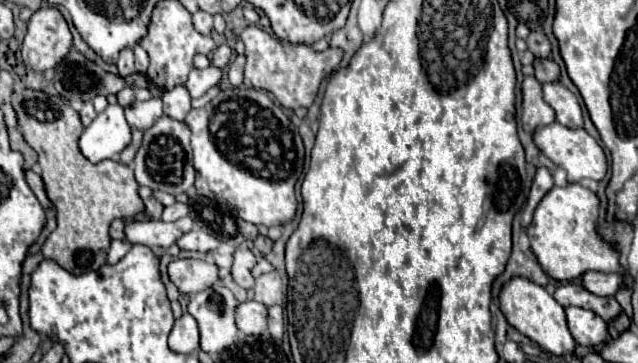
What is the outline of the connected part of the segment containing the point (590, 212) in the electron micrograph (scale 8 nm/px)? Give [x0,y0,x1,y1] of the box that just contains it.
[526,183,620,281]

